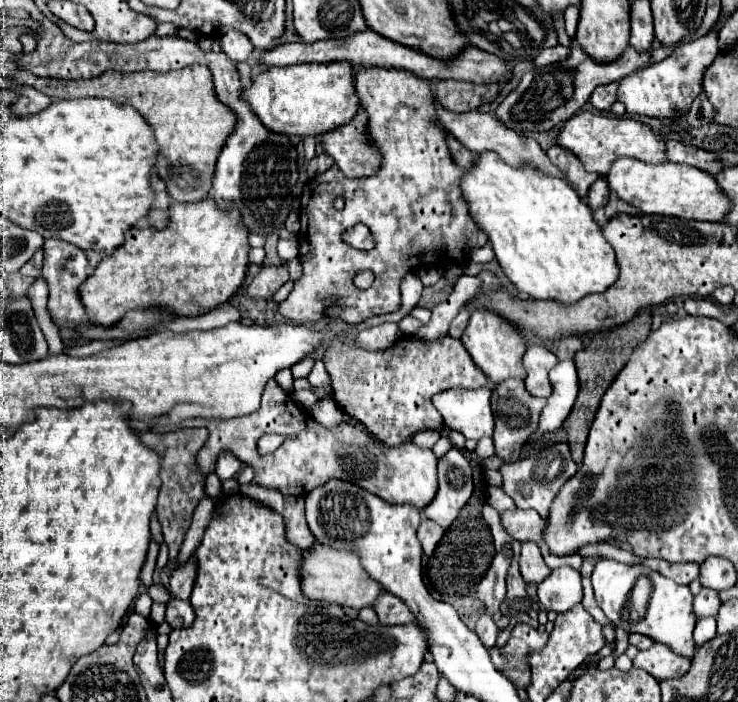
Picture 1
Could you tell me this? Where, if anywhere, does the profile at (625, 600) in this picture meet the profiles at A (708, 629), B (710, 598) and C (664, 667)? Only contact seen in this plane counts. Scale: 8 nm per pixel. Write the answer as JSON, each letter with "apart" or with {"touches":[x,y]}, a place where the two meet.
{"A":{"touches":[692,634]},"B":{"touches":[693,609]},"C":{"touches":[672,650]}}

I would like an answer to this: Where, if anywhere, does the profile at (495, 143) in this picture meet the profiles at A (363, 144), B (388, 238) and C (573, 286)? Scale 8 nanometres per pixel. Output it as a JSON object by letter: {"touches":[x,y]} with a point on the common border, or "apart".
{"A":"apart","B":{"touches":[437,118]},"C":{"touches":[521,167]}}

